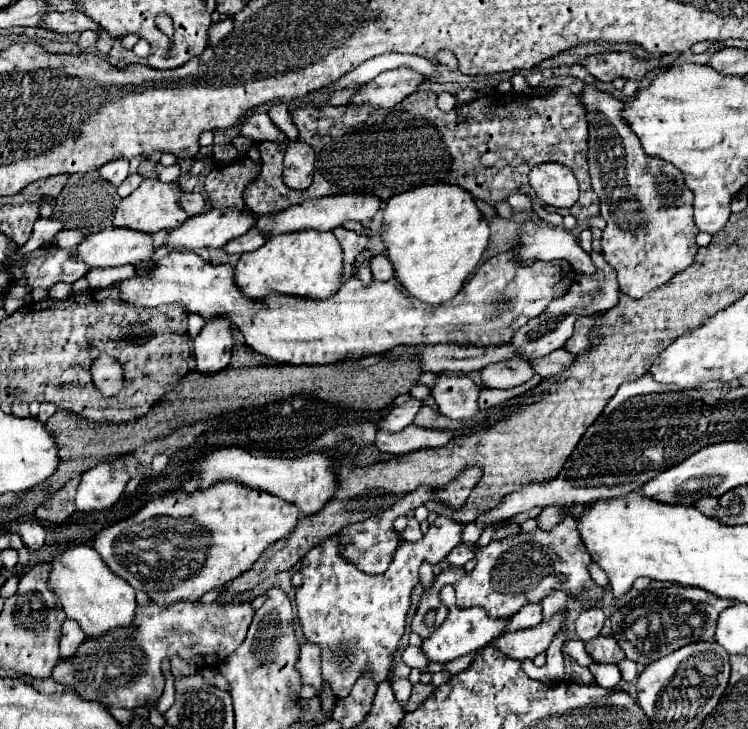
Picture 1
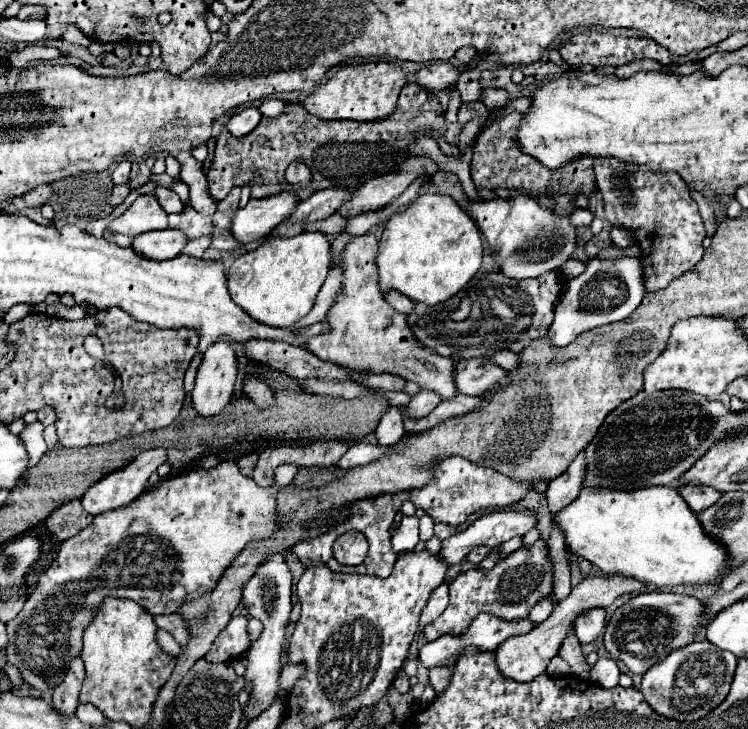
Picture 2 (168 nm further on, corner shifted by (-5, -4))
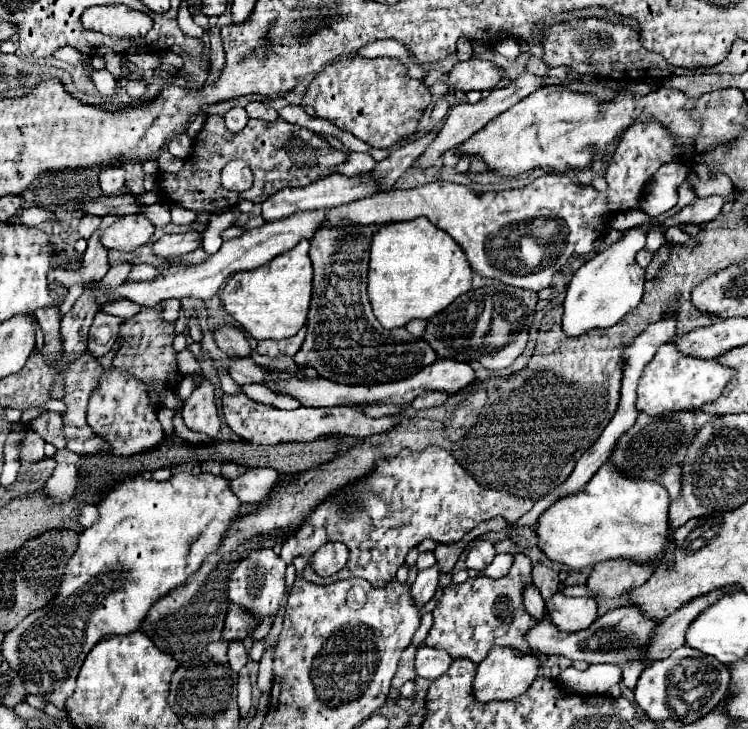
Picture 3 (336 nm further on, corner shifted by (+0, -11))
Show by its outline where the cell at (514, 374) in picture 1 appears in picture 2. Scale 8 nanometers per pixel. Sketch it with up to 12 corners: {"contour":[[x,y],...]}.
{"contour":[[483,358],[461,360],[455,384],[481,396],[507,378],[507,370]]}

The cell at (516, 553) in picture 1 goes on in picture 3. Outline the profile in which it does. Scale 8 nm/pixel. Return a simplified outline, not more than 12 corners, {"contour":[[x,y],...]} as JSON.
{"contour":[[530,557],[504,577],[448,587],[426,645],[480,663],[494,645],[530,649],[518,591]]}

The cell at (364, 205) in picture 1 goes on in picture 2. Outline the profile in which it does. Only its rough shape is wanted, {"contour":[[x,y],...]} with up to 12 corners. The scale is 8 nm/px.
{"contour":[[409,158],[393,174],[353,190],[335,214],[355,218],[375,212],[437,164]]}

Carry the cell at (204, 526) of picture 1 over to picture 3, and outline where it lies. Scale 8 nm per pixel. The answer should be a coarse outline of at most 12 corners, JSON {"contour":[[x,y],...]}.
{"contour":[[224,477],[110,487],[60,595],[6,633],[64,707],[108,635],[186,583],[240,501]]}

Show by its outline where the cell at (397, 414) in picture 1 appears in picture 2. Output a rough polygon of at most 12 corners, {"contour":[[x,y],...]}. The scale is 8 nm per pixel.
{"contour":[[419,390],[407,406],[411,420],[425,418],[439,402],[435,392]]}

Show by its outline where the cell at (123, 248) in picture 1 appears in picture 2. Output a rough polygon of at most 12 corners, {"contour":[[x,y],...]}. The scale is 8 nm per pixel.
{"contour":[[181,230],[145,232],[133,250],[149,260],[181,254],[187,236]]}

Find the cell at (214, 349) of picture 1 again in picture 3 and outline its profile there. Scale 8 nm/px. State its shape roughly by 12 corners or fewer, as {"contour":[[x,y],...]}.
{"contour":[[204,381],[184,403],[192,431],[214,437],[220,417],[214,385]]}

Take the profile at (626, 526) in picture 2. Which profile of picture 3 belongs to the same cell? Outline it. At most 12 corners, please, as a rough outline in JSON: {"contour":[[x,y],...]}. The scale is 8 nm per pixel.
{"contour":[[604,463],[538,519],[576,571],[674,559],[668,491]]}

